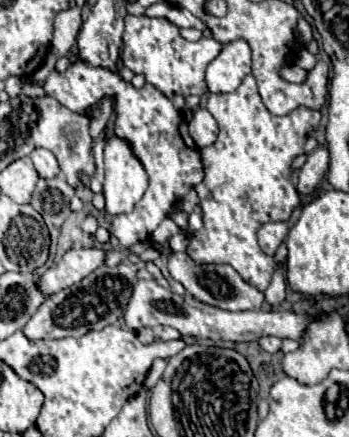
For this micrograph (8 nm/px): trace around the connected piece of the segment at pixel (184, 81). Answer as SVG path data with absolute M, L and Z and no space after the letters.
M127 16L125 34L123 34L123 52L121 60L135 74L145 74L149 84L157 86L165 96L173 94L197 94L207 92L205 86L205 68L221 52L221 44L213 38L201 38L197 42L187 42L181 38L179 28L167 18L149 18L149 16Z

